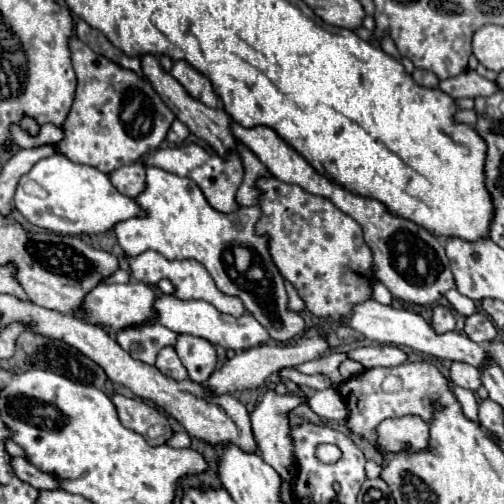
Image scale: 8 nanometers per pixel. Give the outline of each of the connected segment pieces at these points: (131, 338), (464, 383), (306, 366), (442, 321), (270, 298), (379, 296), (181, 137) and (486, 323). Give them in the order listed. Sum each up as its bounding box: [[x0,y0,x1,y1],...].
[[116,324,178,364],[450,362,482,392],[296,354,346,388],[432,306,456,334],[114,168,306,344],[372,284,394,304],[168,120,190,144],[464,312,496,342]]

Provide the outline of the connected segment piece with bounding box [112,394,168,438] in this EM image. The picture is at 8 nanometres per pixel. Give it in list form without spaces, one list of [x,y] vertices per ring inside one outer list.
[[[114,394],[112,402],[116,404],[120,422],[144,438],[146,438],[146,430],[154,424],[162,424],[168,428],[168,416],[140,398],[124,398],[122,394]]]

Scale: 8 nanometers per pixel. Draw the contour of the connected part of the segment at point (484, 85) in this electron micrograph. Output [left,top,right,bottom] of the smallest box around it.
[440,70,498,98]

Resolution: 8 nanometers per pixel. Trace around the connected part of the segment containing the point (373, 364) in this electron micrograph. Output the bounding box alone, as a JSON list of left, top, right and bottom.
[348,346,406,370]

